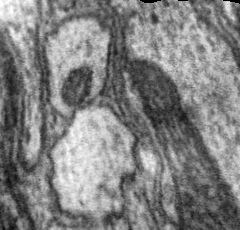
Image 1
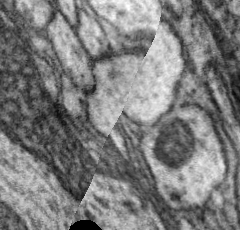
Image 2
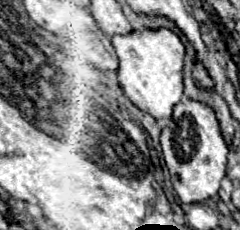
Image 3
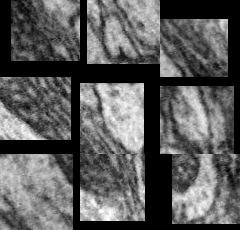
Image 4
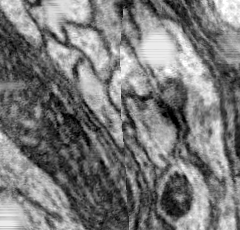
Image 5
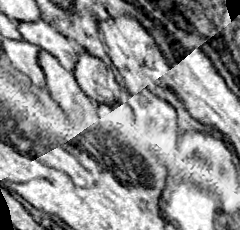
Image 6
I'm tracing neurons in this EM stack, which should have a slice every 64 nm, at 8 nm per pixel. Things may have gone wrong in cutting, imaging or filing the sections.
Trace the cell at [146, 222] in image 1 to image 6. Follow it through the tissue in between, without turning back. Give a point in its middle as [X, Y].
[64, 87]

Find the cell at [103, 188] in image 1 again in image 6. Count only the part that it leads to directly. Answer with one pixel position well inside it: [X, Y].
[157, 119]

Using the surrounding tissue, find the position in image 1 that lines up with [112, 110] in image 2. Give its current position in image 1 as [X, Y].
[103, 142]

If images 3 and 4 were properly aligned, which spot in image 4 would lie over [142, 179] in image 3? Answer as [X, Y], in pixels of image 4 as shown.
[113, 195]

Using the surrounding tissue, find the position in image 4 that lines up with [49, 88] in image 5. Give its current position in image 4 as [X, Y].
[49, 45]

